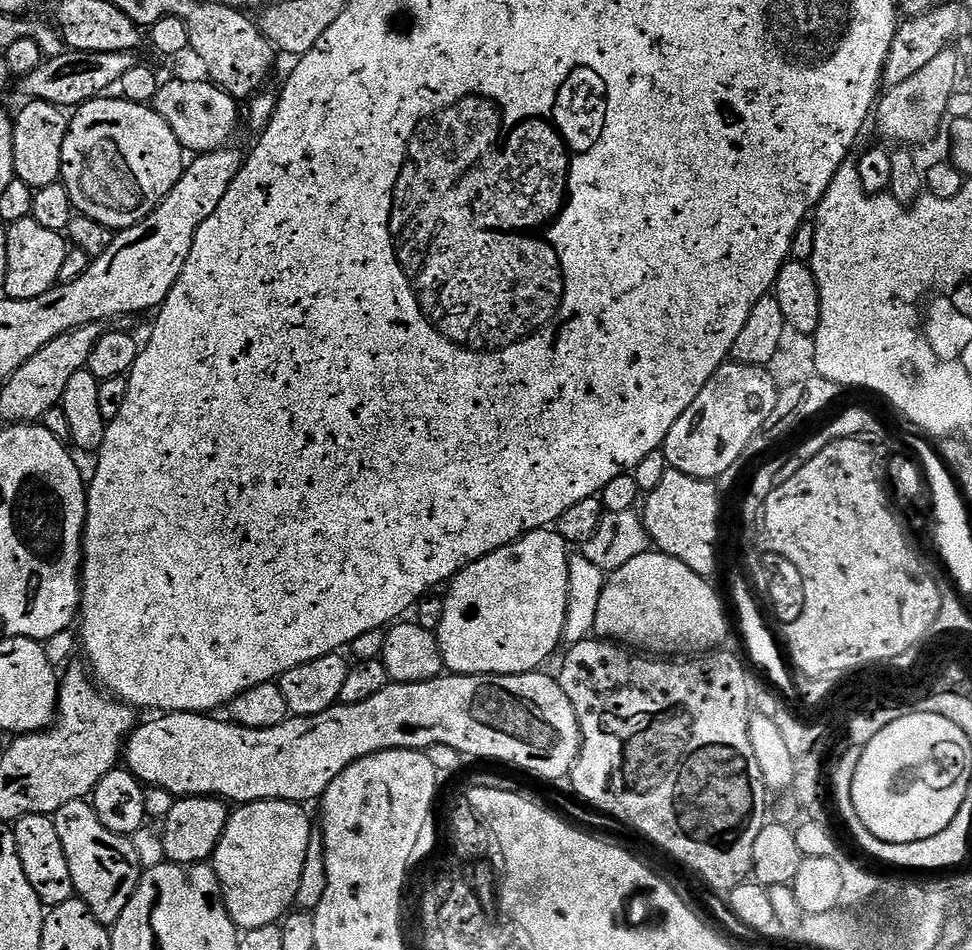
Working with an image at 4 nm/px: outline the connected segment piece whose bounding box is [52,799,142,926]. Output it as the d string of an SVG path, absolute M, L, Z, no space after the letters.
M87 799L66 802L53 816L52 821L66 853L70 866L70 878L74 878L74 893L90 906L99 924L111 926L118 922L122 910L130 902L142 875L140 852L127 836L106 830Z

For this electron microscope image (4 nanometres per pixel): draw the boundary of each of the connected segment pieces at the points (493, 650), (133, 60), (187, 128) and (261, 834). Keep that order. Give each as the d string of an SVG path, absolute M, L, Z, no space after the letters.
M551 527L539 528L453 576L438 629L445 669L457 676L517 676L543 669L564 638L569 559L569 544Z
M65 50L61 56L49 56L37 68L30 70L30 74L19 81L20 88L25 97L34 100L44 100L47 104L65 110L75 110L81 104L90 102L119 85L122 74L134 70L138 63L136 52L73 52Z
M207 78L176 81L165 79L156 95L154 107L156 113L170 126L170 130L174 130L174 138L178 138L178 142L184 147L185 153L188 154L217 152L219 148L229 147L233 143L232 135L235 134L236 127L240 124L240 116L242 120L242 108L238 101L230 94L226 94L226 90L222 90Z
M259 800L253 804L241 804L228 817L228 825L210 861L224 895L224 905L237 929L261 928L276 924L288 915L295 905L298 882L302 882L302 865L306 862L306 850L314 834L314 824L308 821L299 803L291 800Z

